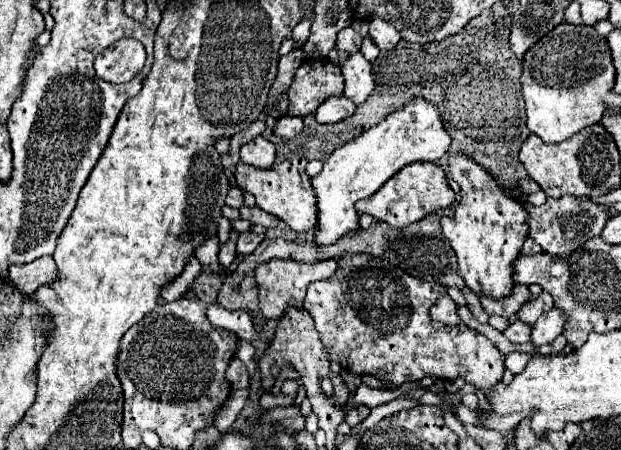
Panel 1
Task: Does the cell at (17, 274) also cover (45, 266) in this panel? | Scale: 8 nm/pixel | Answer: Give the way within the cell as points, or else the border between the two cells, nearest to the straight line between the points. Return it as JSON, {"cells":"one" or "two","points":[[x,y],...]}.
{"cells":"one","points":[[31,272]]}

